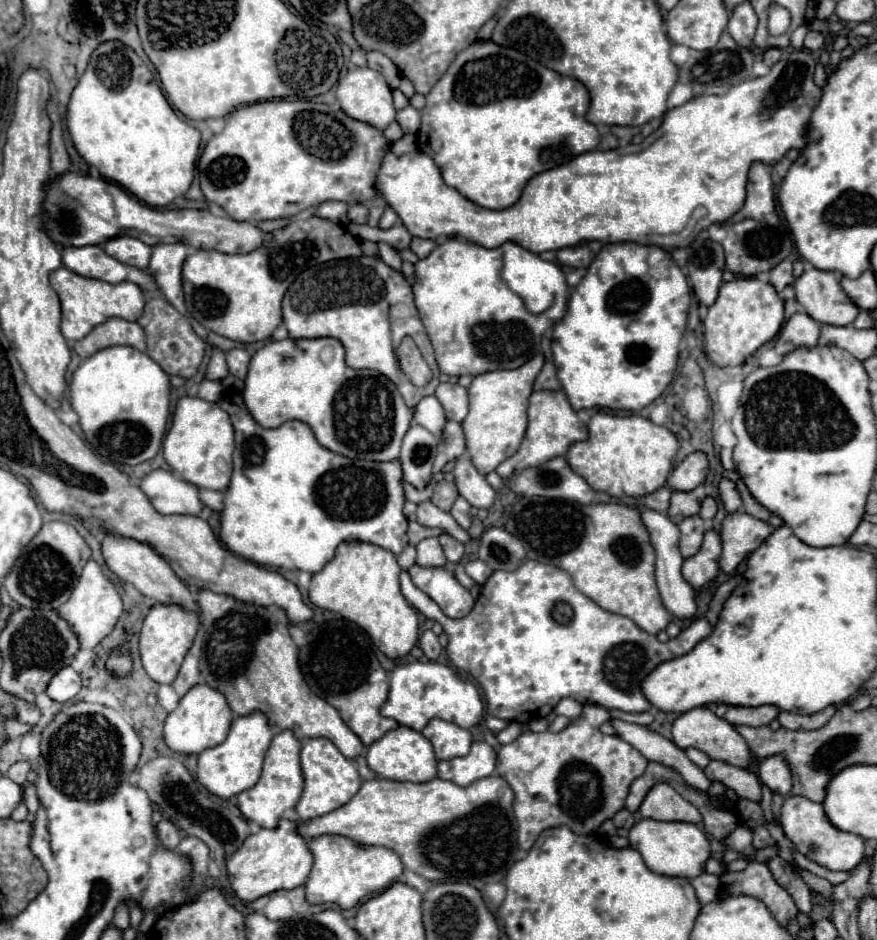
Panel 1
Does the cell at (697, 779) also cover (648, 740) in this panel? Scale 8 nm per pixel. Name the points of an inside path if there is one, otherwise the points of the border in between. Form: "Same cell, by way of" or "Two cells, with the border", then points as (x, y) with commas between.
Same cell, by way of (674, 754)

